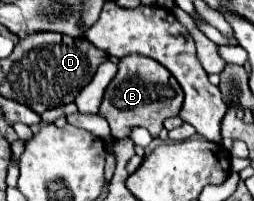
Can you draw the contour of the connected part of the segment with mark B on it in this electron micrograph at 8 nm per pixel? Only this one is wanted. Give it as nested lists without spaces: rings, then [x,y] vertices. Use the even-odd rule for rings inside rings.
[[[126,55],[118,61],[118,73],[106,87],[104,101],[100,105],[100,115],[110,123],[114,139],[128,137],[130,127],[134,125],[146,127],[150,135],[156,139],[164,127],[164,119],[180,113],[182,101],[184,93],[166,67],[142,55]]]

